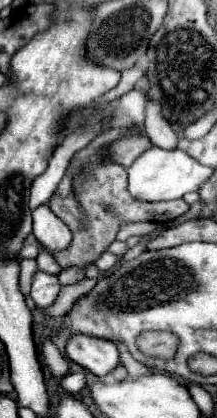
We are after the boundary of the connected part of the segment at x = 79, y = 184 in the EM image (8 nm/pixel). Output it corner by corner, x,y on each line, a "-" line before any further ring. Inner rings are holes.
87,164
81,168
81,174
75,178
73,192
75,198
83,210
83,226
73,232
71,246
67,250
51,252
51,256
57,260
61,268
69,266
81,266
85,268
87,264
93,264
99,254
107,250
107,246
115,240
119,228
129,222
173,222
179,216
183,216
189,206
185,200
171,200
171,202
139,202
131,198
127,184
125,184
125,168
117,164
-
111,208
111,210
107,210

